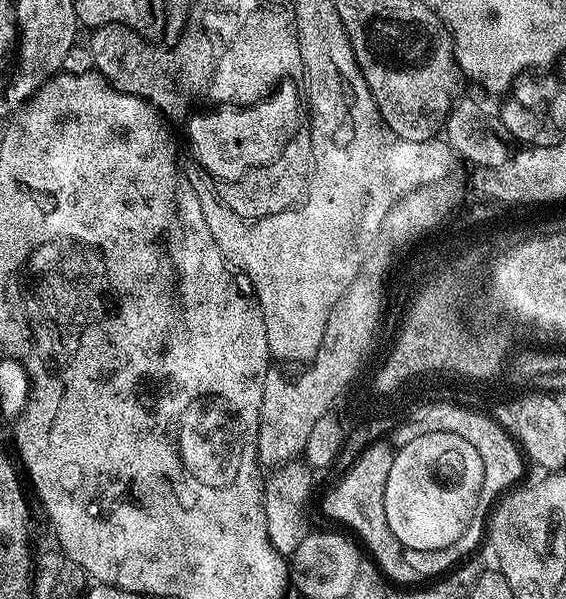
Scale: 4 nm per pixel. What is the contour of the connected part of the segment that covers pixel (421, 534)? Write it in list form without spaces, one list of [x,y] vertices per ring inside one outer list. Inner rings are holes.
[[[433,432],[411,441],[393,453],[390,476],[384,485],[390,532],[408,550],[451,547],[478,513],[483,483],[482,456],[462,436]]]

